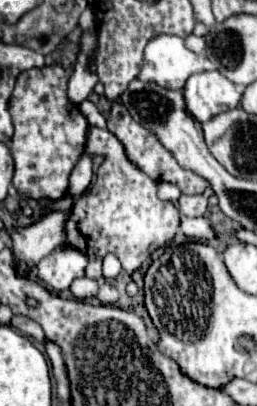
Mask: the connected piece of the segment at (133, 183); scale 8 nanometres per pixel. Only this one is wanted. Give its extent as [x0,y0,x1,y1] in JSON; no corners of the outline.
[66,128,180,278]

